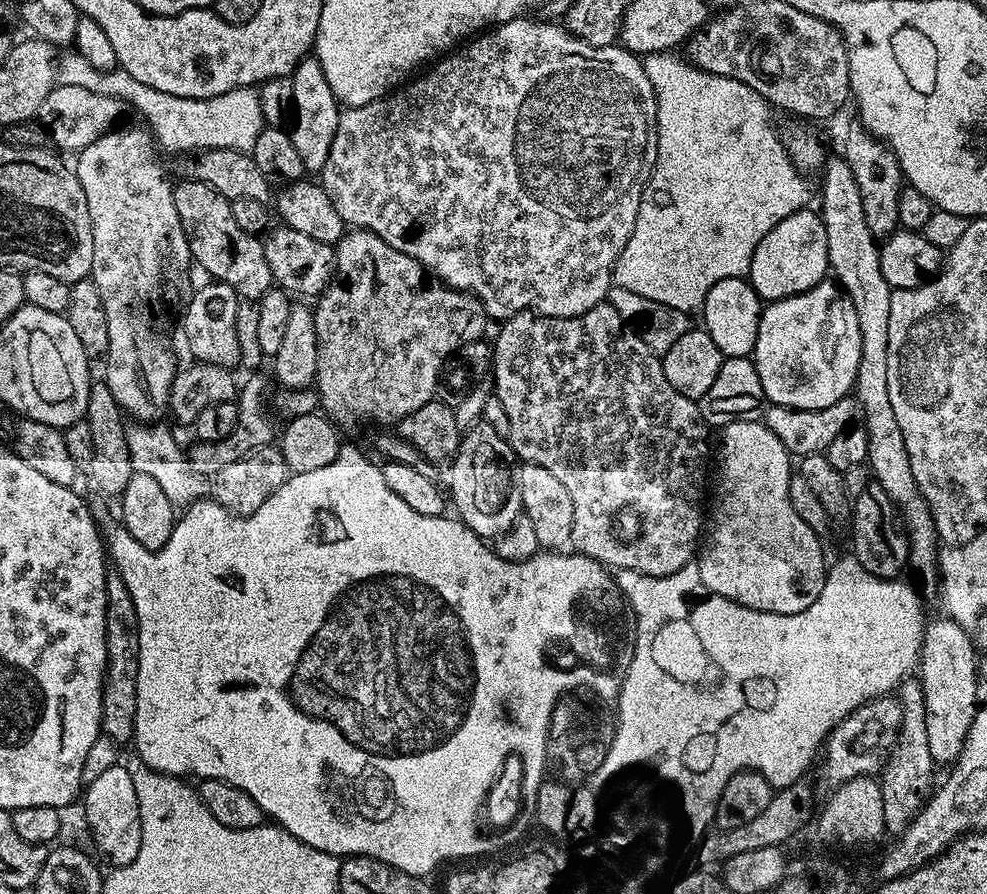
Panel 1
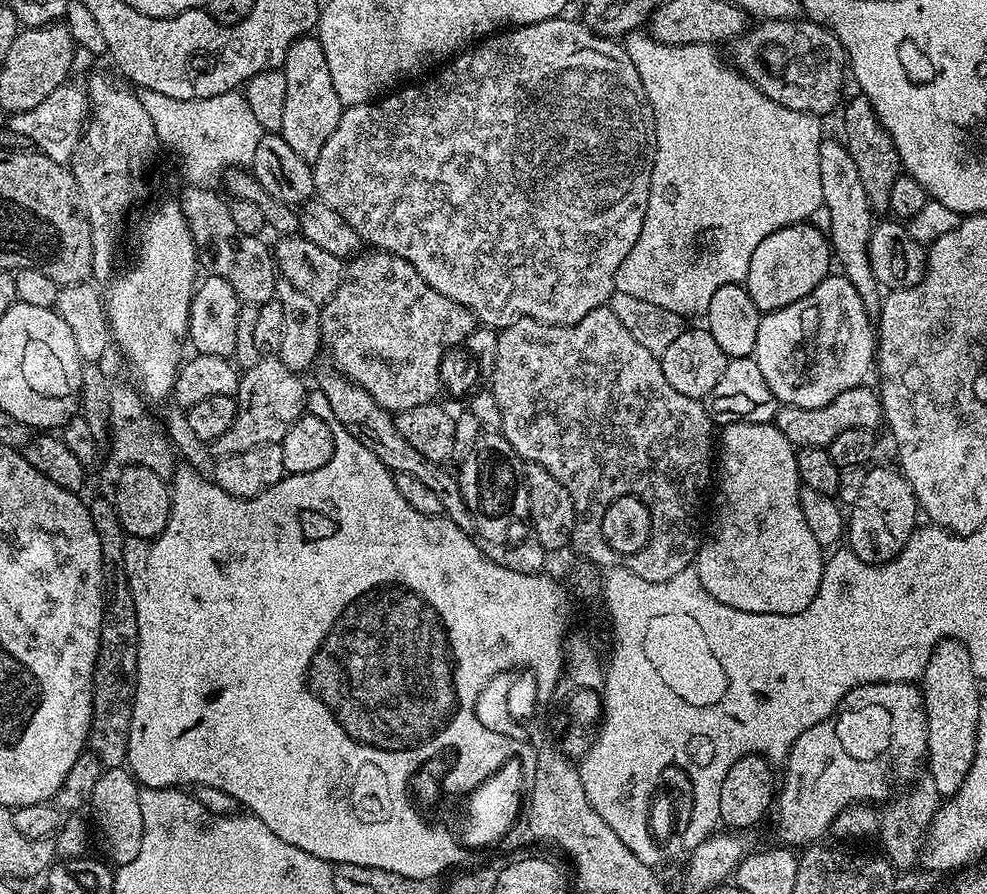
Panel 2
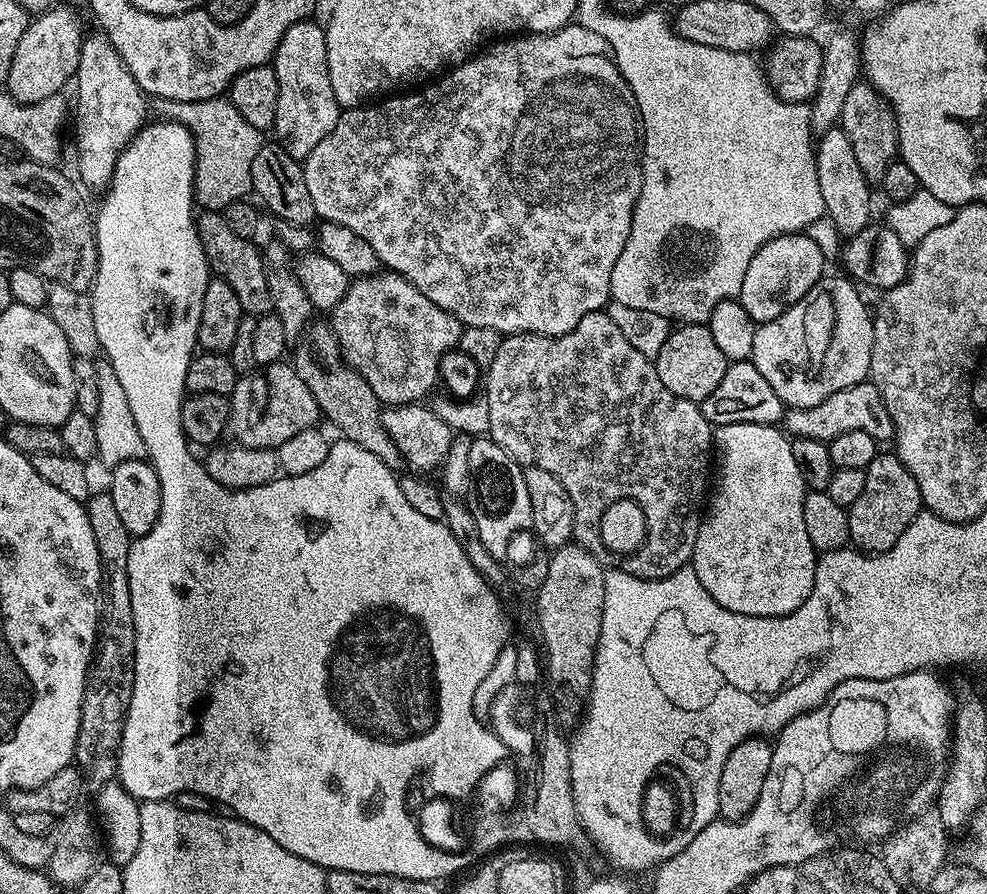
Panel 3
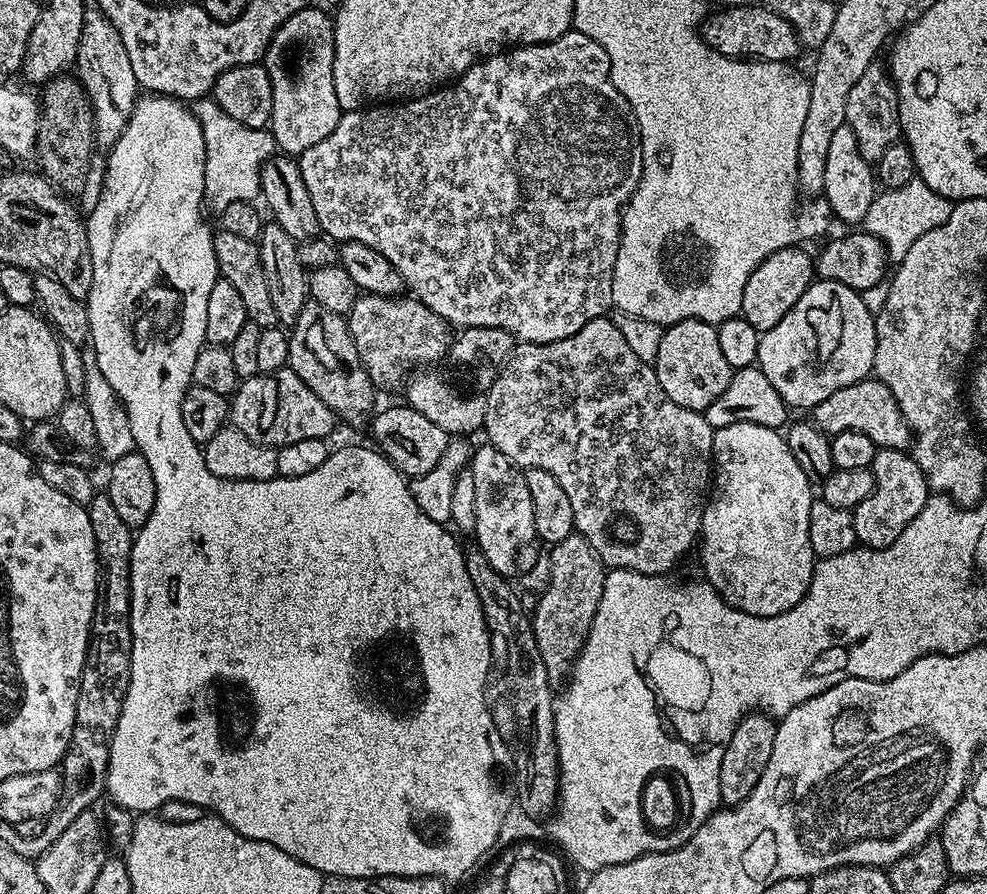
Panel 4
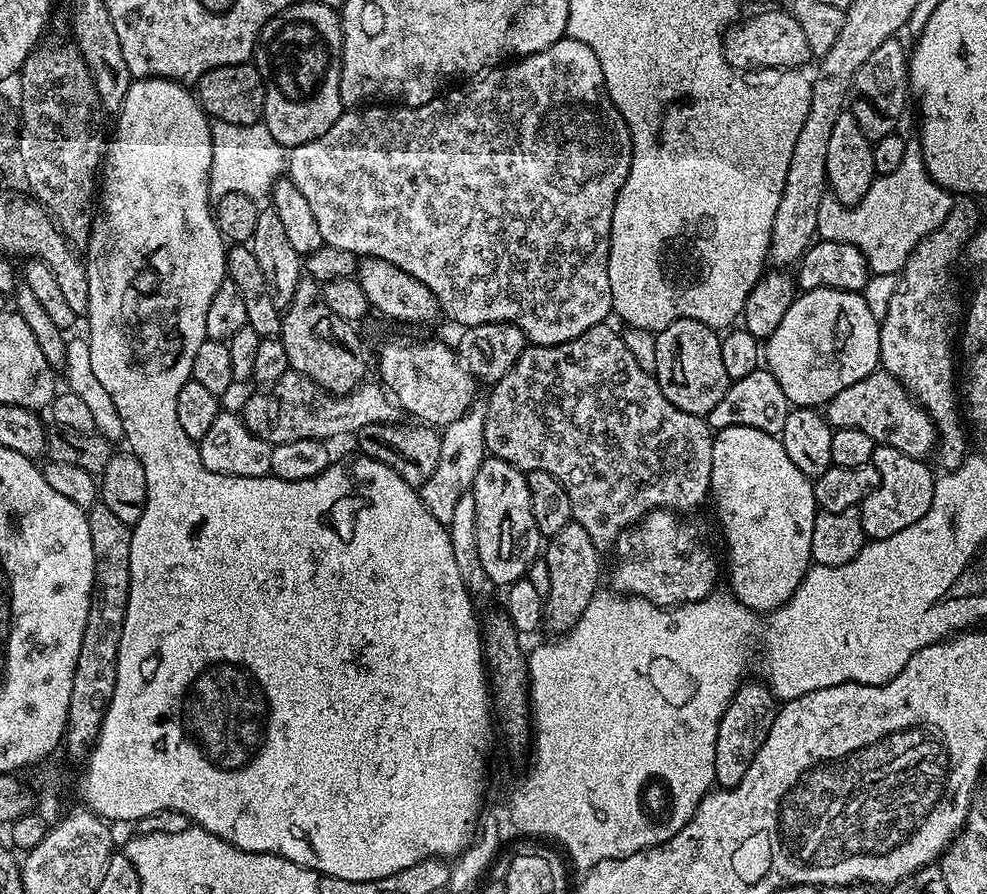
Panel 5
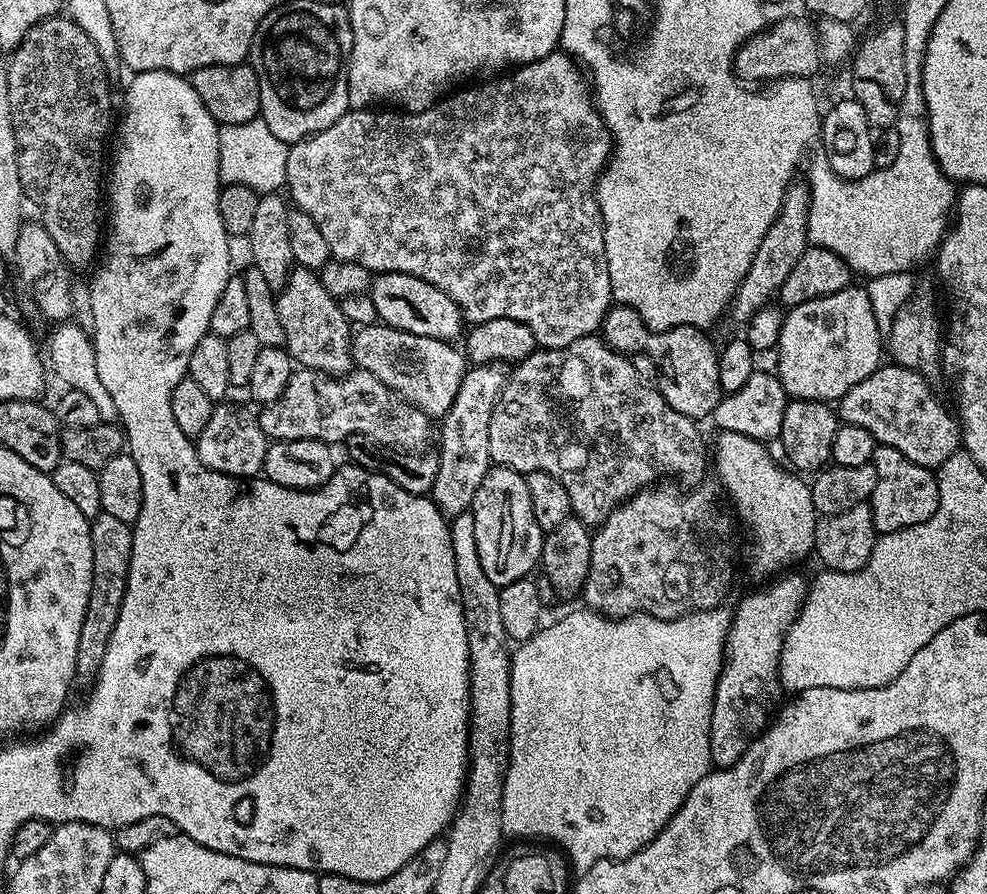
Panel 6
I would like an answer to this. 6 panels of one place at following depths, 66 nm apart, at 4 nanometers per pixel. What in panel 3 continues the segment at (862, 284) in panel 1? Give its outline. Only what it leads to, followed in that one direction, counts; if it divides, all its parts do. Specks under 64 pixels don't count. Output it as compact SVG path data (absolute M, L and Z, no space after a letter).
M839 126L826 130L819 135L818 141L814 146L816 152L816 173L818 174L818 190L822 190L824 199L824 210L827 219L832 219L832 224L841 232L841 237L847 238L854 236L862 231L863 228L869 227L872 216L872 192L870 181L862 174L858 167L858 161L854 155L854 150L850 146L850 138Z

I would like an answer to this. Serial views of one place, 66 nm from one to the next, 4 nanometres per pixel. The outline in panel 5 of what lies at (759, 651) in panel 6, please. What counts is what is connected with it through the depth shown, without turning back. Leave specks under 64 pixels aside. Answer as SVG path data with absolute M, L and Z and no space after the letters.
M741 683L740 687L736 689L718 726L714 770L716 771L716 784L722 788L733 788L738 782L742 782L742 774L746 774L752 756L770 734L770 726L778 711L772 693L763 683L748 683Z

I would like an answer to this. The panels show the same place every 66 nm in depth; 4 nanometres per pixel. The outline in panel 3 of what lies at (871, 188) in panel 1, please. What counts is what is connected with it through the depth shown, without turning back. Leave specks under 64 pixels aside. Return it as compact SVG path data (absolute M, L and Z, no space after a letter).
M857 82L850 94L846 94L838 126L846 134L846 138L850 138L850 146L862 174L870 182L879 182L886 174L886 166L897 159L900 147L896 133L896 116L888 100L872 84Z

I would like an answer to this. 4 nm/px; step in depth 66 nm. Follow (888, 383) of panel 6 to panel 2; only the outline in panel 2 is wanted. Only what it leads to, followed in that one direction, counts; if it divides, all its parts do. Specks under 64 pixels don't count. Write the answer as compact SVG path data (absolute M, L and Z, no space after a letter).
M861 386L842 390L842 394L838 394L838 398L833 398L831 402L826 402L826 406L818 406L817 408L803 408L793 404L777 407L774 421L776 429L797 450L801 448L827 448L830 442L834 442L834 438L838 438L838 434L843 434L846 430L879 429L884 418L884 407L880 405L877 389L868 387Z

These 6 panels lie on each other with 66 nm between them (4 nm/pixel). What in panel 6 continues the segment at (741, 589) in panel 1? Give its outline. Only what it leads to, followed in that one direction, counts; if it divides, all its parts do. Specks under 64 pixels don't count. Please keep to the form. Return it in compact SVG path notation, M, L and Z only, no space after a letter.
M720 432L717 435L716 452L714 448L714 472L720 475L719 487L728 491L732 499L731 507L734 509L735 519L744 527L748 540L752 545L748 548L748 560L752 568L764 578L772 578L785 570L796 566L796 563L804 555L813 551L814 530L818 513L812 501L812 490L807 483L804 484L795 471L789 470L783 463L779 464L765 445L754 438L746 438L746 434L734 434L733 432Z

